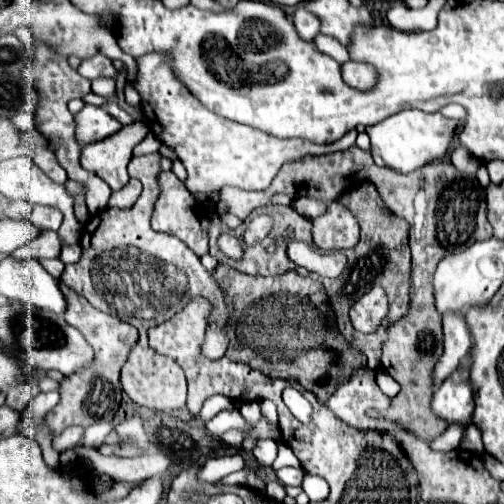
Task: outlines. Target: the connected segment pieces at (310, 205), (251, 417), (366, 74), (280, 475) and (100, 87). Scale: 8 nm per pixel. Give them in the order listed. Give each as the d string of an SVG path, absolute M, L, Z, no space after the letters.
M297 198L295 202L293 202L293 208L299 212L299 214L303 214L303 216L307 216L307 218L317 218L317 216L321 216L327 208L325 208L325 204L323 202L319 202L319 200L313 200L313 198Z
M243 402L239 410L241 410L243 418L245 418L249 424L255 424L255 422L261 418L261 408L259 408L259 402Z
M349 60L347 64L343 64L343 80L357 90L369 90L377 84L377 72L375 68L371 68L371 64L363 64L363 62L353 62Z
M281 468L277 470L277 480L281 484L291 484L291 486L301 486L303 474L299 468Z
M97 78L91 84L93 84L93 92L95 94L105 96L105 98L115 96L115 80L111 80L111 78Z

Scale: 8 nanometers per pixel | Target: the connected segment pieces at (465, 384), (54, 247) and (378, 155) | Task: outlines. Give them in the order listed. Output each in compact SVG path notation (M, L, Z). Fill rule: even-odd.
M447 378L433 394L433 412L447 420L449 424L453 422L469 422L473 414L473 388L471 380L463 378L455 382L453 378Z
M43 230L41 236L31 240L27 246L17 248L13 252L13 258L17 258L17 260L27 260L27 258L43 260L43 258L59 258L59 254L61 254L61 244L59 244L57 232Z
M403 110L393 114L379 124L367 126L367 134L371 138L371 154L377 166L391 168L401 174L409 174L427 162L441 160L453 140L457 122L443 118L441 114L427 114L423 110Z

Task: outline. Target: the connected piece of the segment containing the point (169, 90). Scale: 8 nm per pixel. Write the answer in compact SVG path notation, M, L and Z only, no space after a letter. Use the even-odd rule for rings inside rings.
M161 54L143 56L137 60L139 72L135 88L141 94L141 108L149 130L169 148L173 148L187 168L187 190L209 194L223 186L237 186L241 190L267 190L283 162L303 158L305 154L331 154L347 150L355 144L357 130L347 132L341 140L331 144L311 144L307 140L281 140L251 126L237 124L209 112L171 72Z

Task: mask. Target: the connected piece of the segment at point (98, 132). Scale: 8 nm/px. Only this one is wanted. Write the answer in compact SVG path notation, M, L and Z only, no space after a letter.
M85 106L75 116L75 122L77 122L77 136L81 144L99 142L119 132L119 128L123 126L117 118L113 118L105 108L99 108L99 106Z

